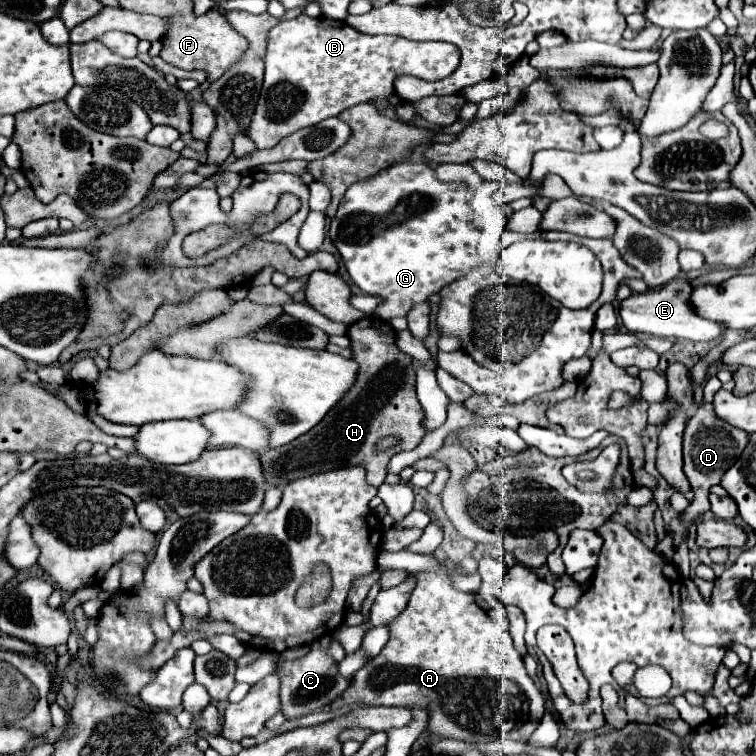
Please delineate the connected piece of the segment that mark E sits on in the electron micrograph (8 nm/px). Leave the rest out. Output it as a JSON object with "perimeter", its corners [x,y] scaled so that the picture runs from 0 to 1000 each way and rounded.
{"perimeter":[[[905,370],[886,373],[876,381],[857,384],[857,386],[839,386],[828,397],[820,399],[820,418],[831,439],[836,442],[857,442],[857,444],[876,444],[876,447],[907,447],[907,450],[929,450],[939,452],[944,450],[958,431],[950,426],[937,426],[921,415],[915,415],[915,407],[910,405],[910,389],[913,389],[913,376]]]}

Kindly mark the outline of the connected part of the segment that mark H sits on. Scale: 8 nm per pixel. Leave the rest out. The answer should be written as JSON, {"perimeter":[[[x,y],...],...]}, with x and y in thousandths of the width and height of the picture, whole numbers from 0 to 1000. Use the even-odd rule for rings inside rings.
{"perimeter":[[[484,418],[463,429],[460,447],[466,452],[466,476],[474,481],[468,511],[407,574],[392,579],[392,585],[384,585],[381,590],[370,590],[370,595],[349,595],[344,601],[354,643],[376,646],[386,632],[481,614],[487,622],[487,640],[500,646],[513,627],[516,606],[532,595],[550,593],[563,574],[556,563],[558,537],[550,526],[550,489],[545,474],[524,458],[521,434],[500,418]],[[508,577],[524,577],[529,579],[529,587],[519,595],[497,598],[497,585]]]}

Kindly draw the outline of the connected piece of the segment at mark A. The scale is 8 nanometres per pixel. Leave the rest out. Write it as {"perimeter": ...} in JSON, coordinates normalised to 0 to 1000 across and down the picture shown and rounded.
{"perimeter":[[[577,754],[550,757],[542,762],[548,762],[550,775],[542,786],[540,802],[513,823],[516,844],[511,854],[497,870],[492,870],[492,876],[484,876],[484,881],[468,892],[468,905],[463,905],[455,923],[442,929],[437,937],[466,934],[474,929],[492,934],[561,934],[569,942],[569,966],[582,976],[624,981],[672,976],[696,981],[720,944],[720,923],[696,892],[693,876],[677,854],[667,802],[656,796],[656,817],[651,817],[643,807],[630,802],[624,786],[603,780],[593,759]]]}

